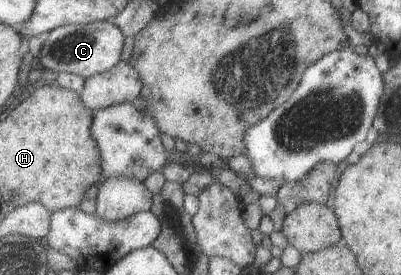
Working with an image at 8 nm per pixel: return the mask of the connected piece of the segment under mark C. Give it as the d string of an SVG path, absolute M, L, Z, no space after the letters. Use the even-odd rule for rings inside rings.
M95 21L88 25L71 23L54 28L43 37L41 68L58 73L77 73L85 78L103 74L118 65L125 46L125 33L109 21Z

